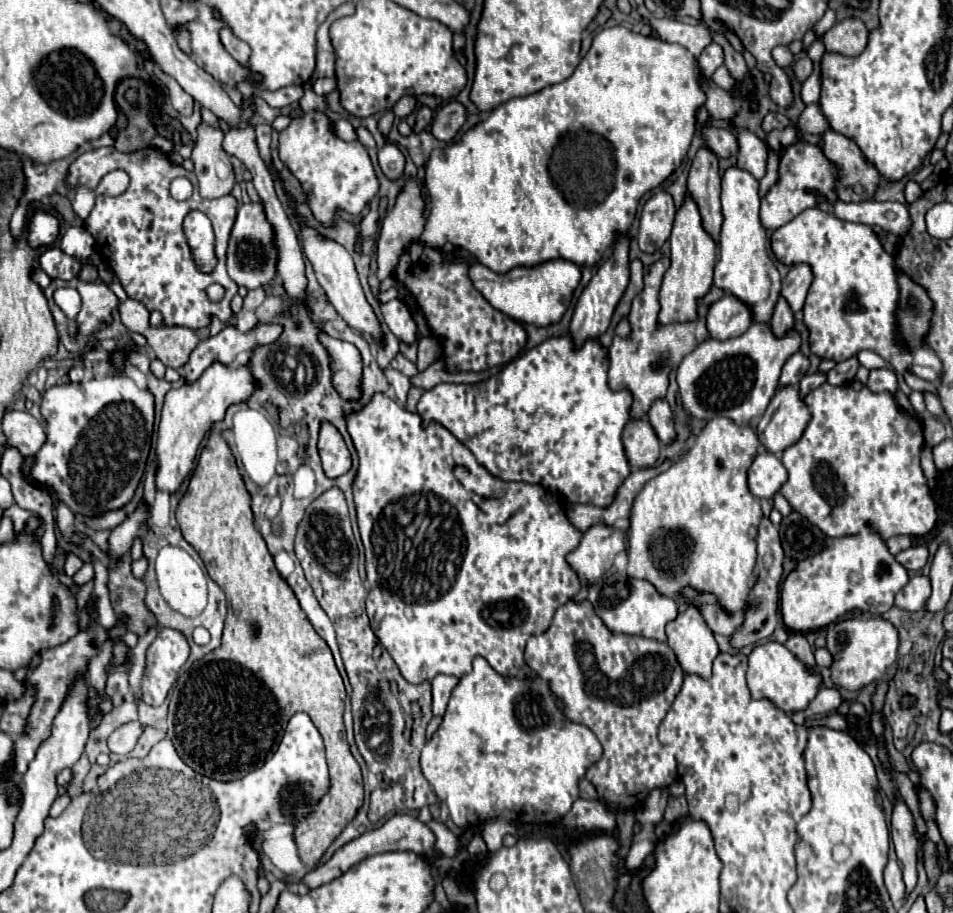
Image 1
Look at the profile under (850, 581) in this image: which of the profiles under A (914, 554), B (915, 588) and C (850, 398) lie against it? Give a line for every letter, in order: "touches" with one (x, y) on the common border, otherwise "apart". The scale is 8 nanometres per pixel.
A: touches (901, 564)
B: touches (900, 589)
C: touches (859, 533)

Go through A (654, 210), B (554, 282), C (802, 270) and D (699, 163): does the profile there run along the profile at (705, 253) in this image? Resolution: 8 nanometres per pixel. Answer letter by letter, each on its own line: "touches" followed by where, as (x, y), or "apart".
A: touches (673, 223)
B: apart
C: apart
D: touches (701, 217)

